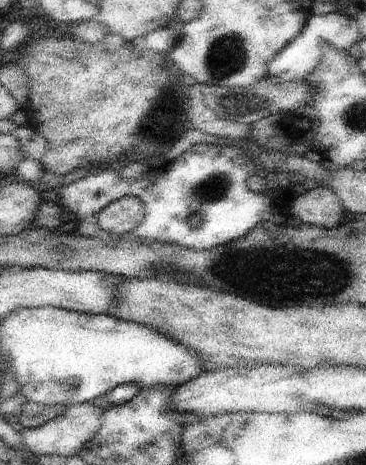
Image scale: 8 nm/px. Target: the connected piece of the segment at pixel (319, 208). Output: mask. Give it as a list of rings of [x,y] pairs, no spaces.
[[[313,185],[305,193],[293,199],[295,201],[291,203],[289,213],[293,217],[299,217],[303,224],[331,229],[349,217],[341,199],[331,191],[330,187]]]

